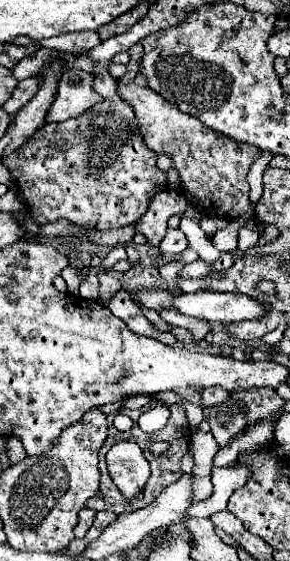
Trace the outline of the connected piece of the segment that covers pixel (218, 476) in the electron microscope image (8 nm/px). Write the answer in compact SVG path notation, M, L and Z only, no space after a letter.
M237 463L229 469L213 469L211 473L211 481L215 485L213 495L201 503L195 503L193 507L189 507L189 511L185 513L185 517L209 517L215 511L225 509L229 497L233 495L233 491L241 489L247 481L249 481L249 467Z

